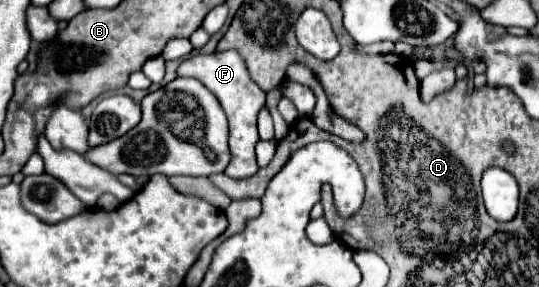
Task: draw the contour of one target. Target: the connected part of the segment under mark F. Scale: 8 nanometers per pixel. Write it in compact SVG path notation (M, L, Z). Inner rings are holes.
M223 51L223 53L211 53L211 55L195 55L185 59L179 69L179 77L193 77L201 81L221 103L227 121L229 121L229 149L231 149L231 161L225 169L225 173L233 179L245 179L257 173L255 163L255 145L259 141L257 135L257 113L265 105L265 93L257 87L257 83L249 77L249 71L245 67L245 61L237 51Z

